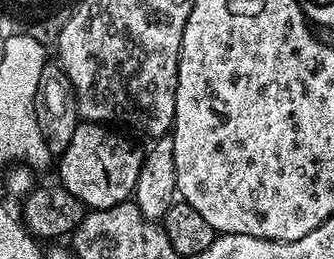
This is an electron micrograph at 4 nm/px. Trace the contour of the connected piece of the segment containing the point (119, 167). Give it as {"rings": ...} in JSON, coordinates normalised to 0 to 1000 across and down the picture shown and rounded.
{"rings":[[[246,467],[225,525],[180,595],[171,641],[177,710],[266,811],[317,811],[401,761],[428,622],[425,583],[395,579],[374,533],[335,517],[323,483]]]}

